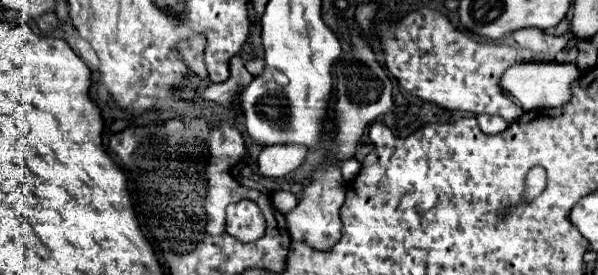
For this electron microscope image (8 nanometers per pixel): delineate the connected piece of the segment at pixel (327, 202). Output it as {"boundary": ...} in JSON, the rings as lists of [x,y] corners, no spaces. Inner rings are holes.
{"boundary":[[[334,161],[324,163],[320,169],[314,171],[310,185],[304,189],[304,195],[296,209],[286,213],[288,233],[292,241],[304,241],[318,251],[332,249],[342,237],[342,221],[340,221],[340,207],[346,195],[346,181],[340,175],[340,169]],[[296,225],[296,227],[294,227]]]}

